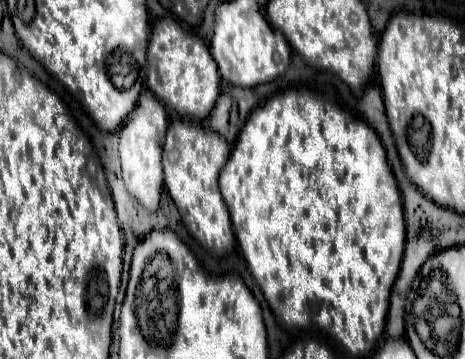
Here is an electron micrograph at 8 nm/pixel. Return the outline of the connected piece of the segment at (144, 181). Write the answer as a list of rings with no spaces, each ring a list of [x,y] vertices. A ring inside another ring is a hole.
[[[143,90],[137,102],[137,108],[129,114],[129,120],[119,132],[119,156],[123,166],[123,180],[127,190],[151,212],[159,206],[159,196],[163,190],[163,164],[161,152],[165,142],[167,130],[167,110],[165,106],[153,96],[153,92]]]

